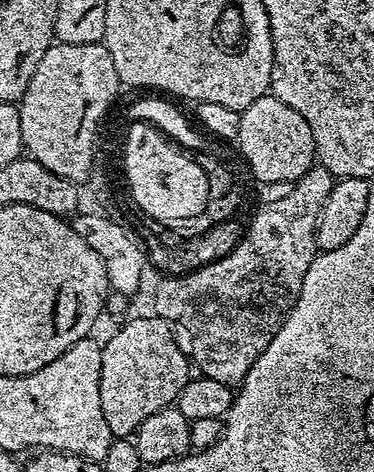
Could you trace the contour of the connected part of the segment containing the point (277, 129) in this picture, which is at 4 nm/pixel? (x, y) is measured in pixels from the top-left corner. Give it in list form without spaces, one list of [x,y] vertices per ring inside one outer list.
[[[273,95],[257,98],[248,108],[239,114],[239,152],[259,182],[294,182],[300,180],[313,166],[315,160],[315,143],[313,134],[309,134],[309,122],[285,106]]]

